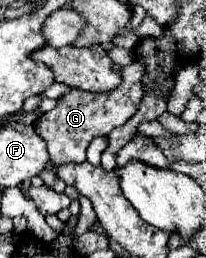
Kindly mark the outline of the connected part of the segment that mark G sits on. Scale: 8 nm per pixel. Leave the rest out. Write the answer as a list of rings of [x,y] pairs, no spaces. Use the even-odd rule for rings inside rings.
[[[132,62],[128,66],[120,66],[118,72],[122,74],[122,82],[118,88],[100,94],[86,92],[86,90],[70,90],[68,94],[58,98],[58,104],[50,112],[42,114],[36,120],[34,130],[46,142],[48,154],[56,164],[84,162],[86,148],[96,136],[108,136],[112,128],[122,126],[130,116],[136,114],[138,102],[142,98],[142,86],[140,86],[142,64]]]

